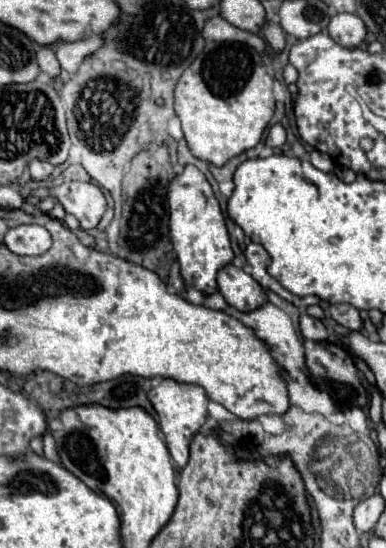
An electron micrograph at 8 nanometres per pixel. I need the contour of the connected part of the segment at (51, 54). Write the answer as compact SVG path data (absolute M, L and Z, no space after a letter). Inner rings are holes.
M42 46L38 50L38 64L42 68L42 72L46 72L50 78L56 78L60 72L60 64L56 58L56 52L52 46Z

